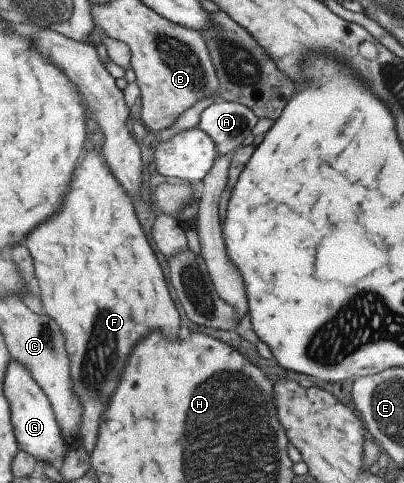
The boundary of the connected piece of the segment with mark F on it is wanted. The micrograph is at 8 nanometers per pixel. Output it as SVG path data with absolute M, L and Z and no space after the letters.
M88 150L81 157L80 165L74 166L70 174L72 182L70 192L64 198L64 208L54 218L38 224L28 236L24 236L22 243L31 257L36 291L44 306L44 315L52 318L62 332L64 350L70 364L72 392L84 406L76 443L86 452L92 453L100 416L108 404L108 398L112 396L112 390L118 384L116 380L124 370L130 350L136 342L154 330L158 330L168 340L176 340L180 320L158 260L134 214L131 198L108 170L100 152Z

